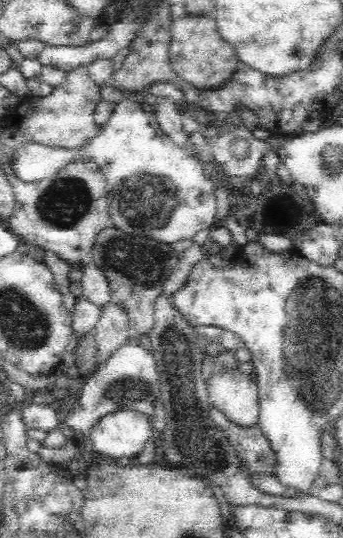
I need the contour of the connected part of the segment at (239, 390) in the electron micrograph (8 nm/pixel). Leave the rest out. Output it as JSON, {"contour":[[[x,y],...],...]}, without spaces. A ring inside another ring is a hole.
{"contour":[[[239,369],[218,370],[208,379],[211,407],[219,409],[228,420],[251,426],[259,418],[257,385]]]}

